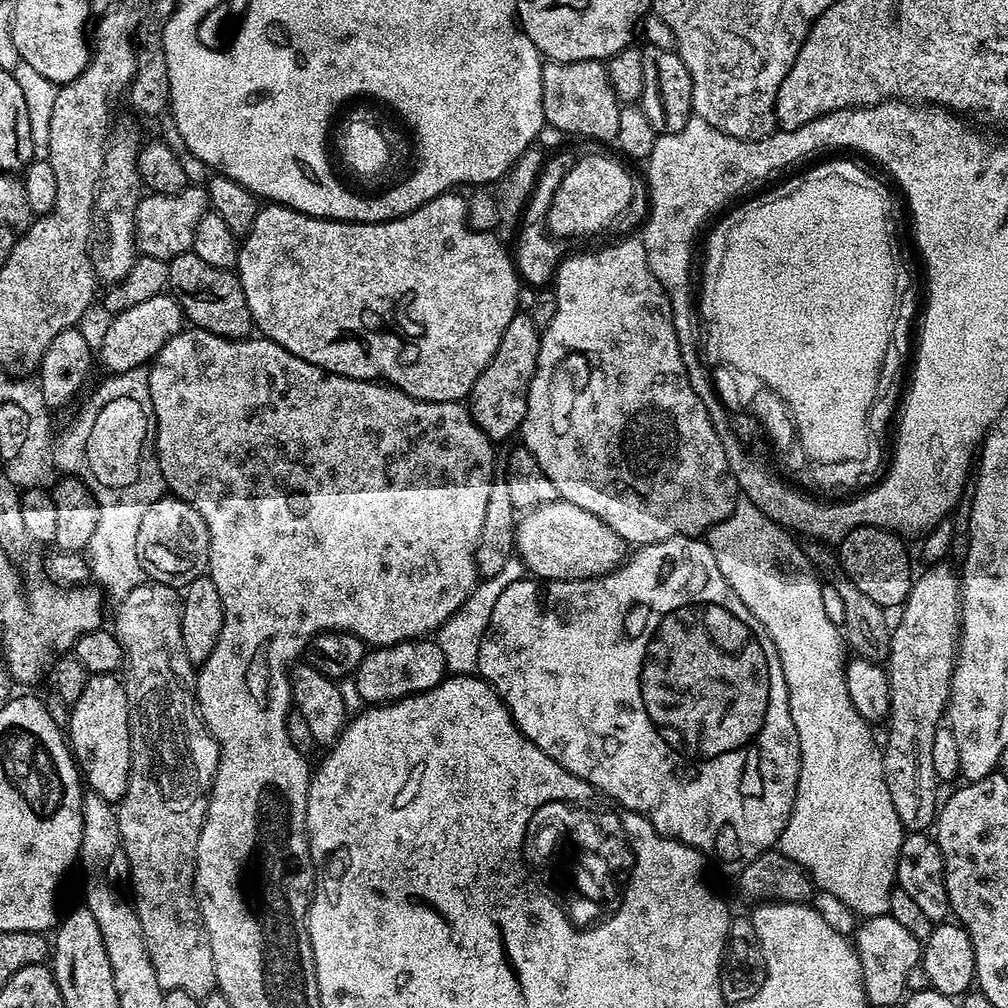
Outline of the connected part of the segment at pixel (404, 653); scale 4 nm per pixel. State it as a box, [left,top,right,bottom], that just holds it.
[354,638,446,706]

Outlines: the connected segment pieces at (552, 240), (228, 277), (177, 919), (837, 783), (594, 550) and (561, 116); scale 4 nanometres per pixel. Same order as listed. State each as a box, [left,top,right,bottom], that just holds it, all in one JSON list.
[[514,151,578,285],[167,252,254,340],[114,582,220,998],[706,498,906,918],[515,499,626,582],[542,60,621,141]]

